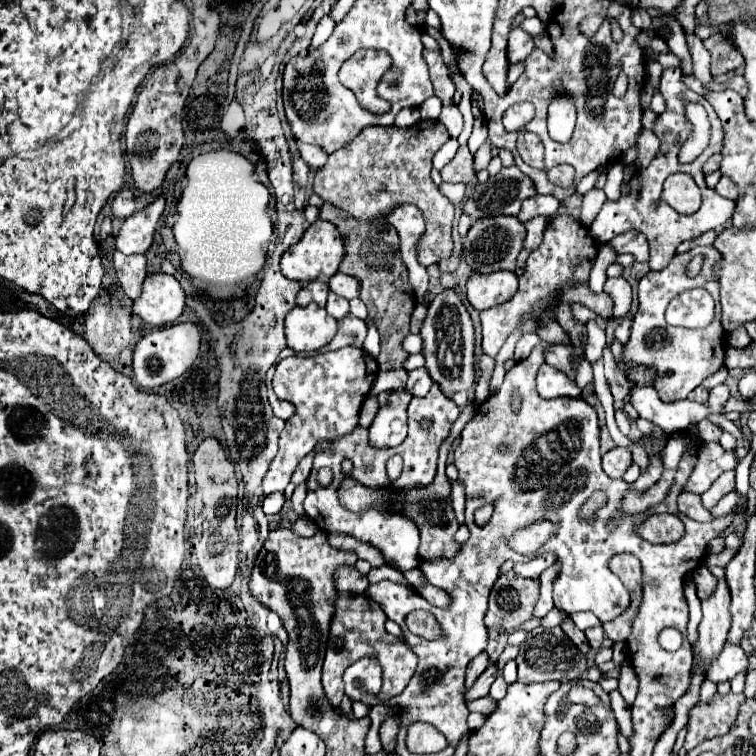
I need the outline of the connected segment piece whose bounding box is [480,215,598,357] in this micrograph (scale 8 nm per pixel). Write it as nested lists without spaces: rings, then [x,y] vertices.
[[[556,215],[550,225],[544,231],[544,239],[538,245],[536,251],[530,253],[528,261],[526,261],[526,271],[518,277],[520,287],[516,291],[516,295],[508,301],[502,303],[502,307],[492,307],[480,313],[480,323],[482,323],[482,353],[496,357],[504,339],[518,327],[524,325],[524,329],[532,329],[536,331],[540,317],[536,319],[528,319],[528,309],[532,309],[534,303],[538,303],[540,299],[554,295],[564,283],[568,281],[588,281],[590,269],[596,261],[598,255],[598,247],[596,241],[590,237],[588,229],[576,221],[572,215]]]

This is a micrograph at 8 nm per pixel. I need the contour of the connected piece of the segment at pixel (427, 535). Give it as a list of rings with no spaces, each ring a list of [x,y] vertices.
[[[446,441],[448,445],[442,447],[442,453],[438,457],[438,473],[434,477],[434,481],[428,485],[428,487],[422,487],[422,489],[410,489],[410,491],[402,491],[402,493],[394,493],[394,491],[388,491],[388,489],[378,489],[378,491],[370,491],[370,489],[364,489],[362,485],[354,483],[352,479],[346,479],[338,491],[338,497],[342,501],[342,505],[346,505],[350,511],[360,511],[368,505],[378,505],[382,509],[396,509],[396,511],[402,511],[406,513],[410,519],[414,519],[418,523],[418,529],[420,529],[420,537],[422,537],[422,543],[420,543],[420,559],[424,561],[432,561],[432,559],[440,559],[440,557],[454,557],[456,551],[460,549],[460,545],[454,541],[454,533],[458,531],[458,521],[454,517],[454,511],[450,507],[450,481],[444,473],[444,467],[446,467],[446,447],[450,447],[450,441]]]

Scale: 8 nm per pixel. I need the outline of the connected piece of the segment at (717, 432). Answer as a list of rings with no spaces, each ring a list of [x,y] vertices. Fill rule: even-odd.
[[[708,419],[698,423],[697,427],[704,442],[719,442],[723,433],[723,429],[720,426],[713,424]]]

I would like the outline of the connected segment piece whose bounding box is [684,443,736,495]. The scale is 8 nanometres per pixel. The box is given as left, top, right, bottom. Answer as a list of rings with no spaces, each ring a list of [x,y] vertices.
[[[702,443],[698,463],[692,469],[684,491],[688,493],[704,493],[724,471],[736,467],[736,451],[722,449],[720,443]]]

